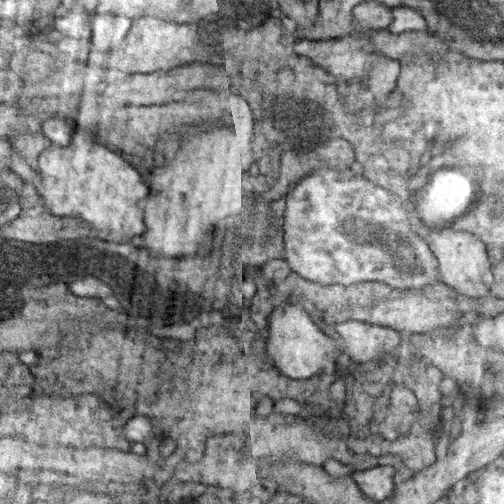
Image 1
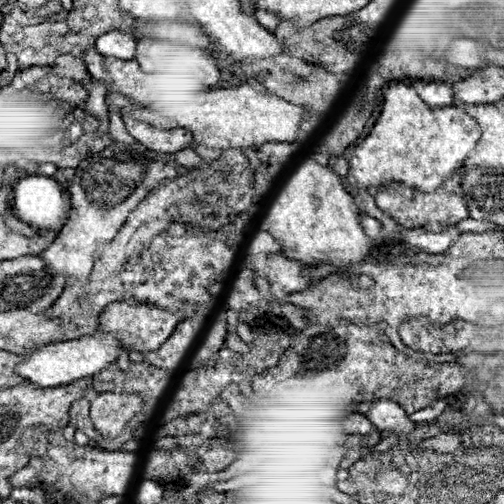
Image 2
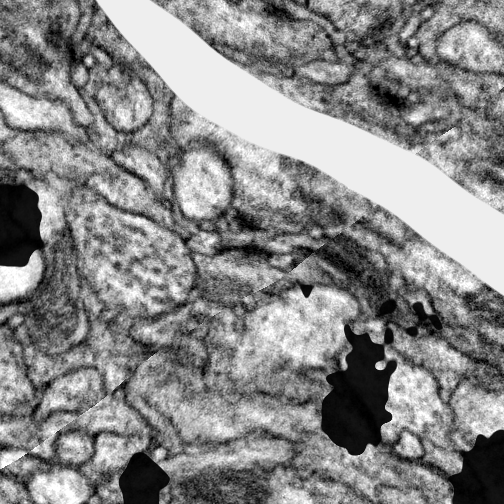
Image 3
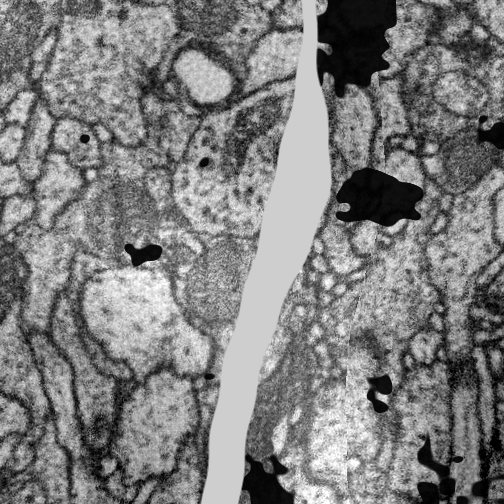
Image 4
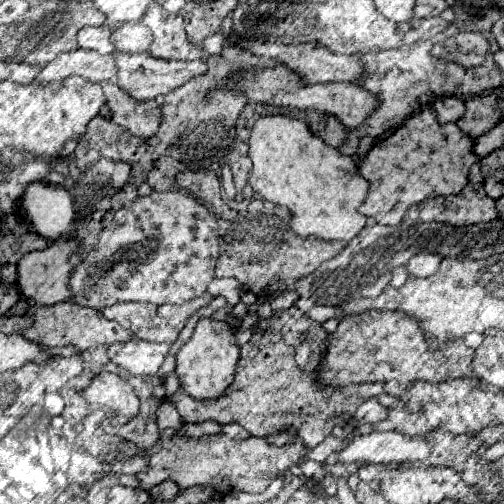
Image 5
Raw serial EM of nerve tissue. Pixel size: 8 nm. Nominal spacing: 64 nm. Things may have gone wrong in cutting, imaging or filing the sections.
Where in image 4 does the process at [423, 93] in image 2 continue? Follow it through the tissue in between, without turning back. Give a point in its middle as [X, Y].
[107, 465]

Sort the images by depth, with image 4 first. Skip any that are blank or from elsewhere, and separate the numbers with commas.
4, 1, 5, 3, 2

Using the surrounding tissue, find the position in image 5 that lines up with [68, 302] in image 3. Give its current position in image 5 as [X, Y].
[105, 196]

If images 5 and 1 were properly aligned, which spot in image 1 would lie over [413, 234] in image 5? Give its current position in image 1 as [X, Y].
[92, 254]

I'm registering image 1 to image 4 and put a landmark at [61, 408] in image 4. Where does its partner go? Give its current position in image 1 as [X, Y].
[116, 89]

